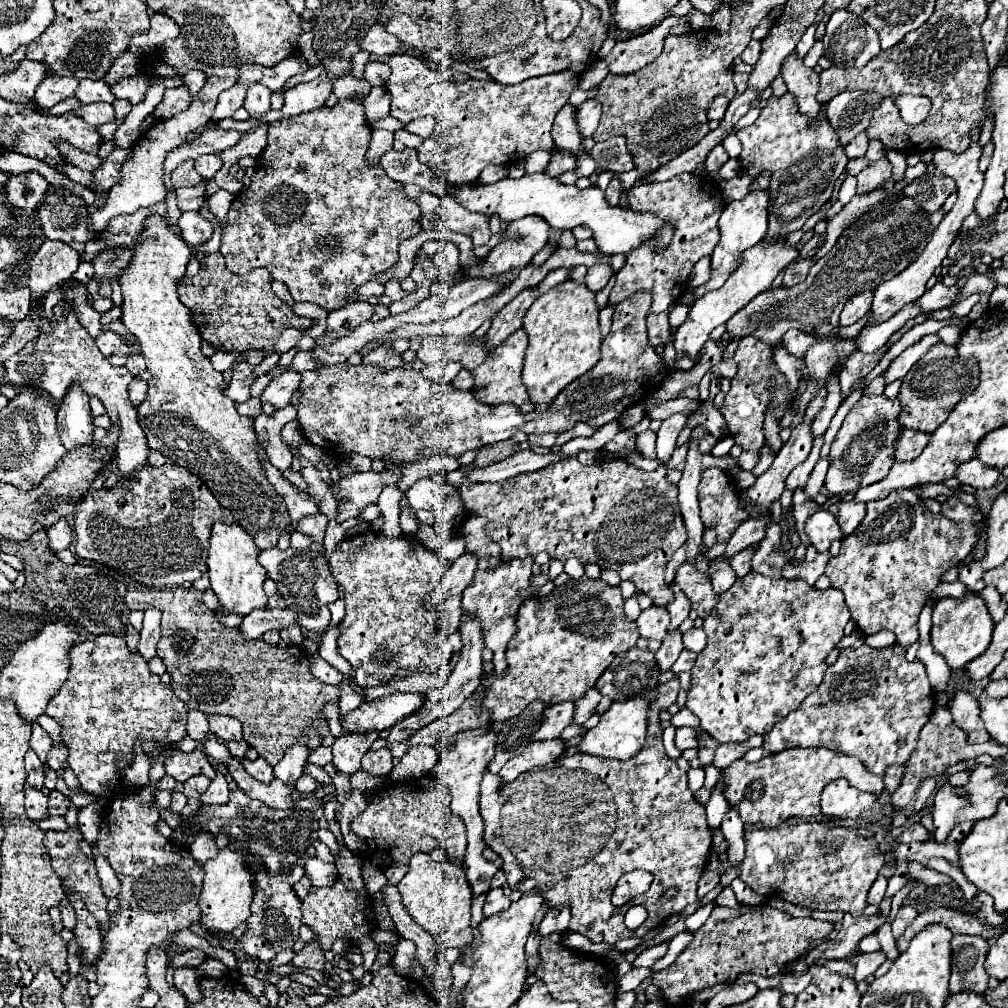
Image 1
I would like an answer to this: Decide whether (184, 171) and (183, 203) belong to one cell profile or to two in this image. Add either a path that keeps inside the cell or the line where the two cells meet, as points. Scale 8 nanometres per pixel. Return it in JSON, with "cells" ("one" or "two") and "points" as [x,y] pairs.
{"cells":"two","points":[[174,189],[198,186],[199,184],[202,184],[205,181]]}

